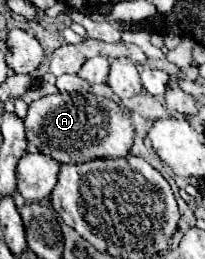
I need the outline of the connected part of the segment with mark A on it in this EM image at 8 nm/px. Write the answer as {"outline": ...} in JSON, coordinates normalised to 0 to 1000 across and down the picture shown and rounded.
{"outline":[[[459,363],[215,371],[146,402],[117,486],[137,548],[293,633],[410,633],[459,610],[605,610],[634,595],[654,533],[654,486],[615,425],[566,394]]]}

